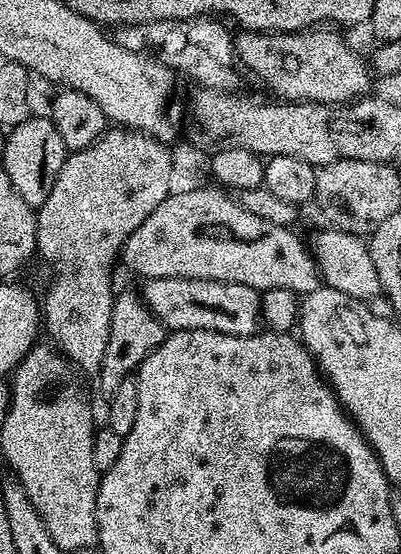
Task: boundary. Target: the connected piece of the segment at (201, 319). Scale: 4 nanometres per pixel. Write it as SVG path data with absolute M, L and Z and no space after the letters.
M156 278L155 280L146 280L144 286L146 286L146 289L141 289L141 299L146 301L147 306L152 310L152 314L160 321L163 328L170 332L195 332L196 330L204 330L205 332L219 332L220 334L232 334L233 336L252 336L259 331L262 319L262 298L259 292L252 286L240 286L236 282L201 280L200 278Z

